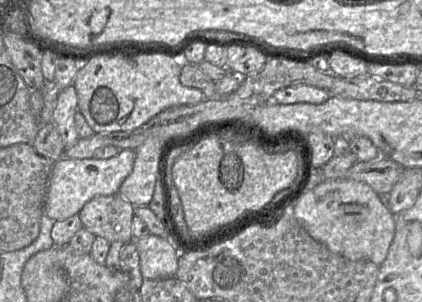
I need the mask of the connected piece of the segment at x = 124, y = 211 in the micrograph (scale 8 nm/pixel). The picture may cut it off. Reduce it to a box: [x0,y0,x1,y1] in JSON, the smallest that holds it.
[78,194,135,243]

